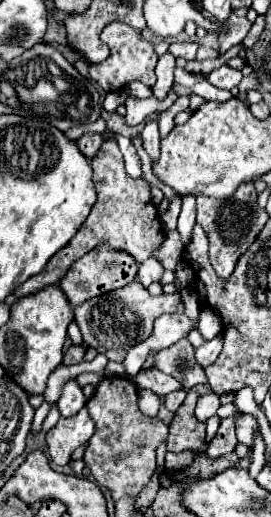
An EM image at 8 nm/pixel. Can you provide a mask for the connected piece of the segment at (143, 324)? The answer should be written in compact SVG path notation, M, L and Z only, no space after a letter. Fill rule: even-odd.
M136 279L132 285L124 289L116 289L102 299L88 299L80 307L74 309L76 323L82 331L84 343L94 347L98 353L104 353L110 361L124 361L130 347L146 341L152 333L154 321L164 313L182 313L184 301L178 293L152 297Z

